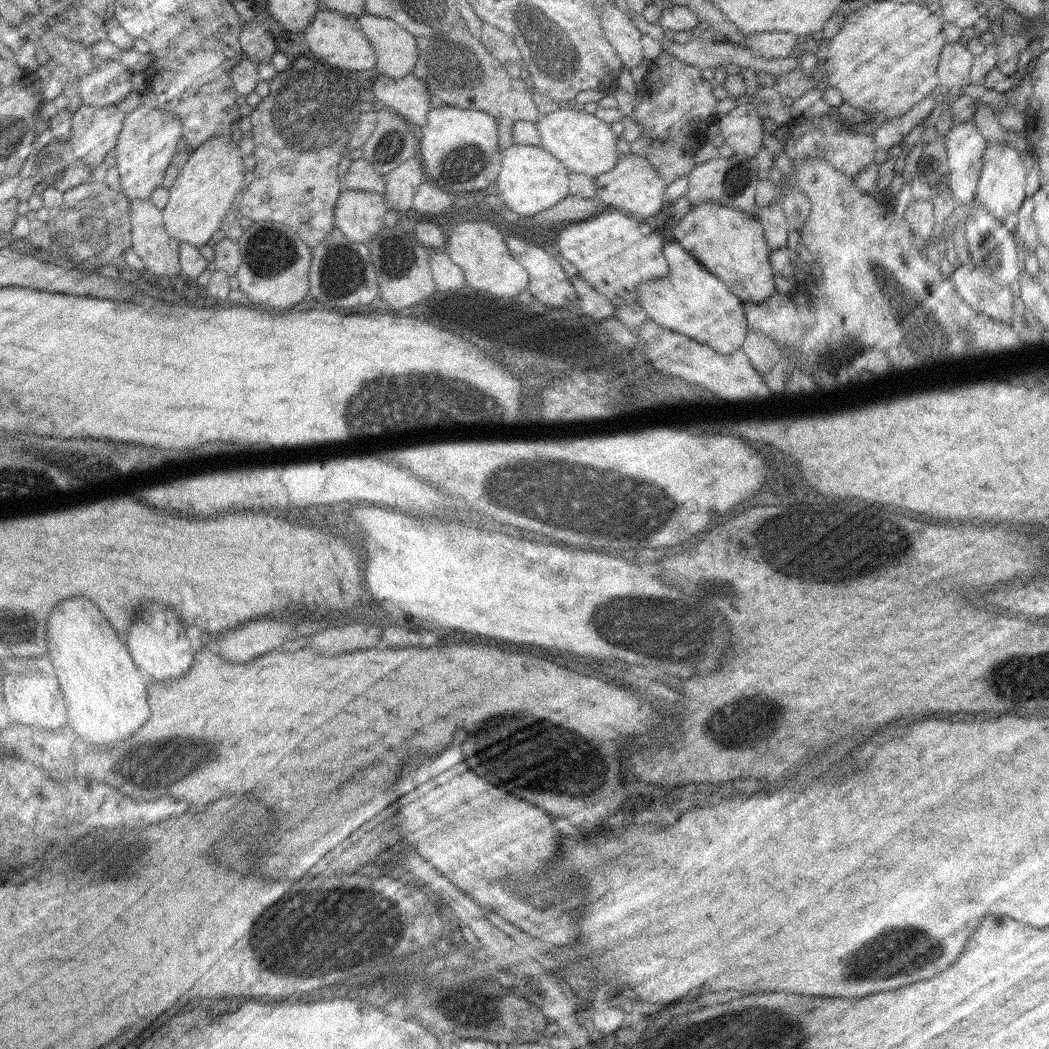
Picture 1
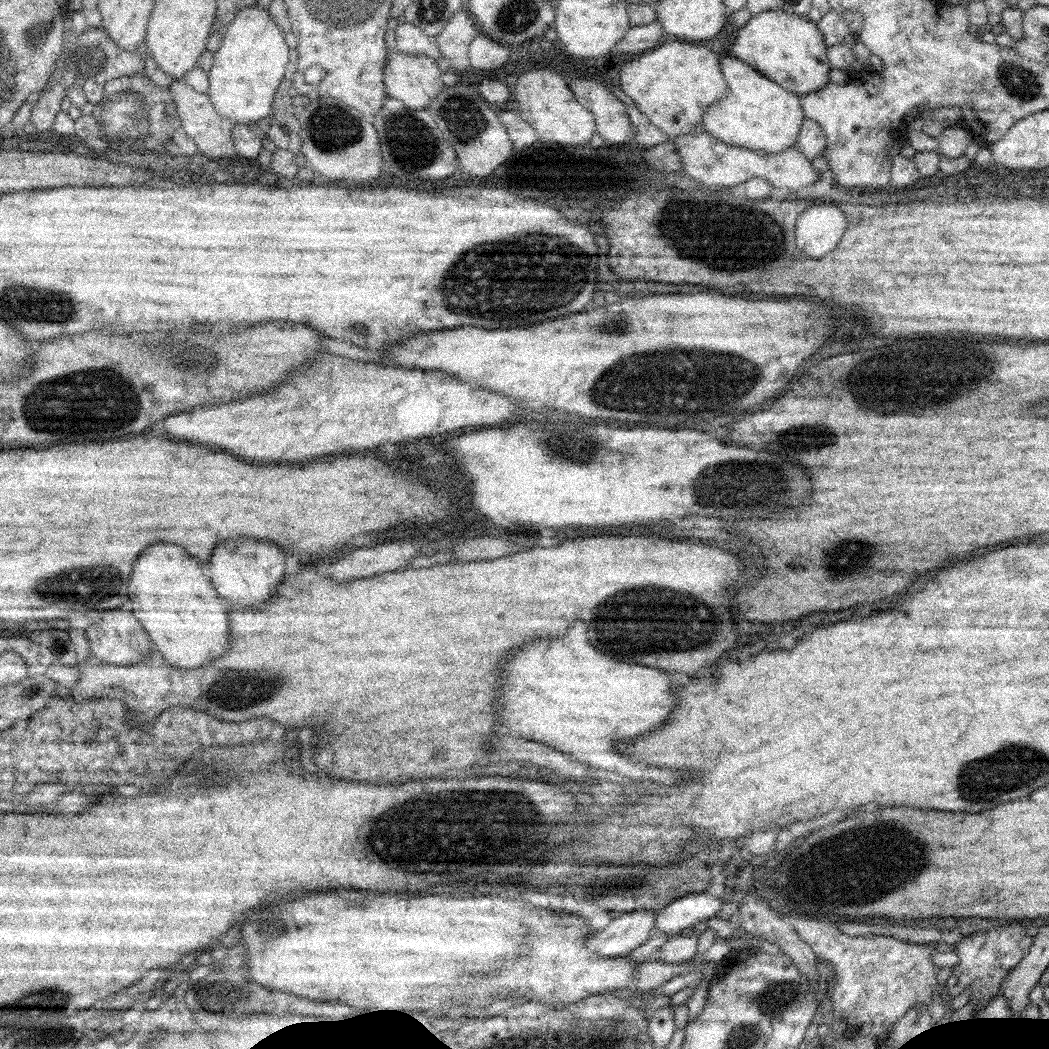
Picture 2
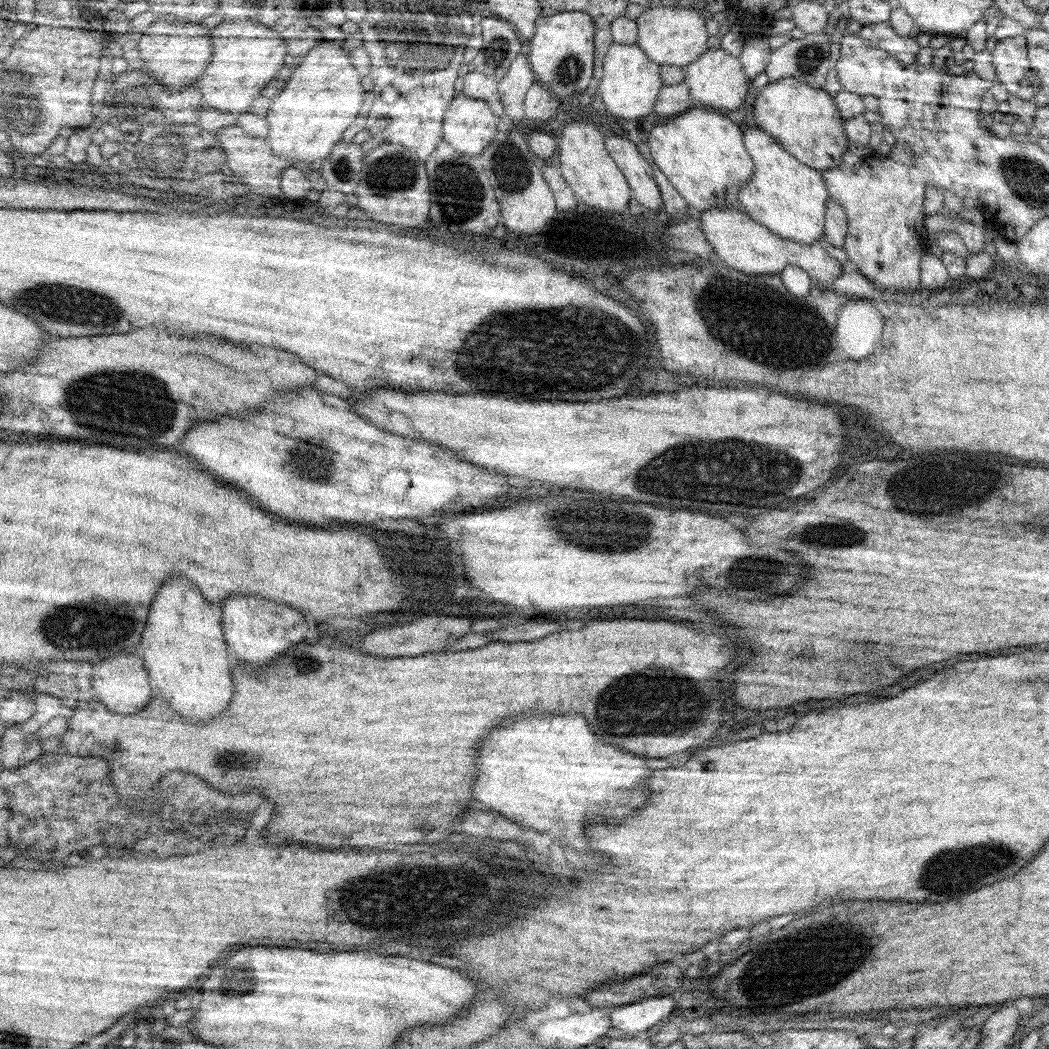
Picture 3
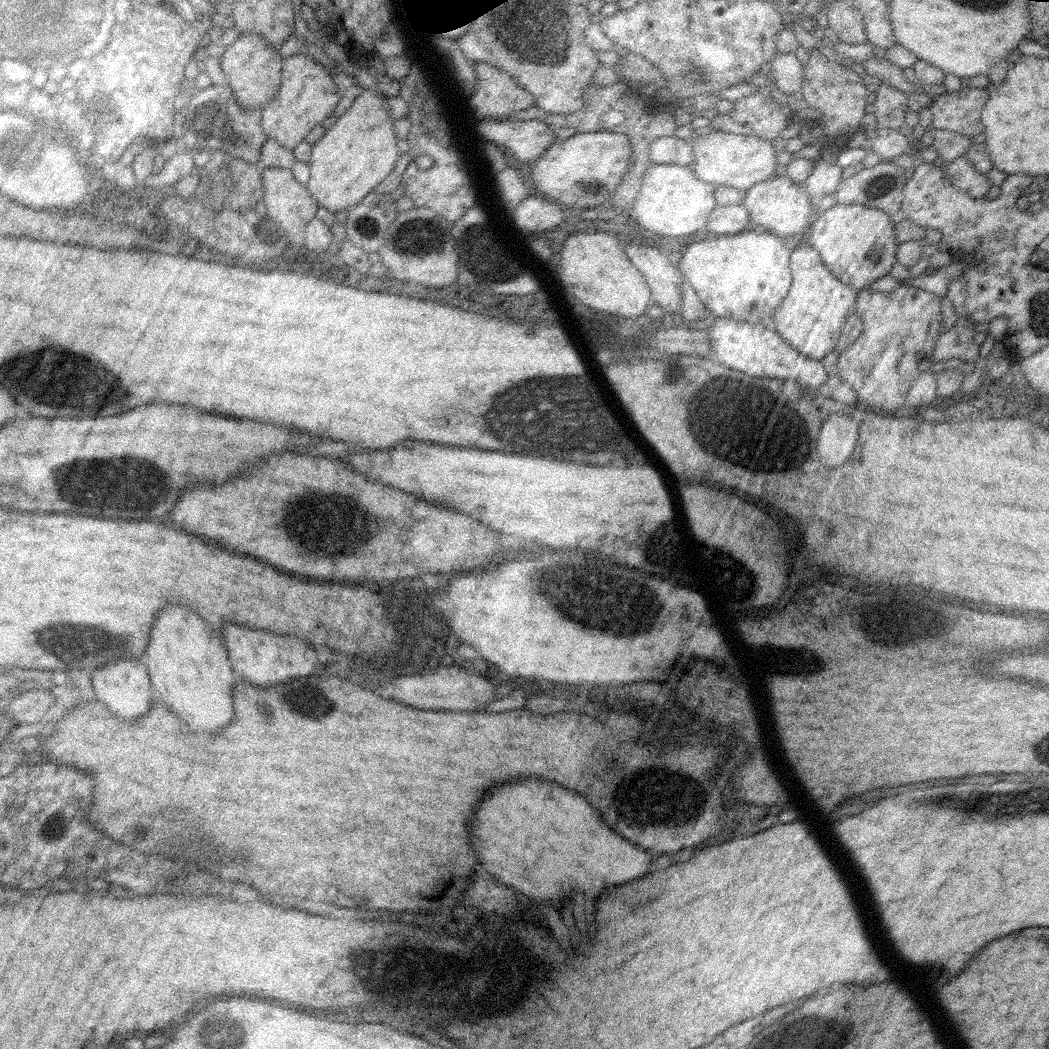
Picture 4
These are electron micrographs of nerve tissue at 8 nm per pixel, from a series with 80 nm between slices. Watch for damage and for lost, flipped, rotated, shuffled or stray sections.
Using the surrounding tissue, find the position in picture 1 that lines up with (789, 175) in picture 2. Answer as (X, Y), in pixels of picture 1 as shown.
(735, 388)

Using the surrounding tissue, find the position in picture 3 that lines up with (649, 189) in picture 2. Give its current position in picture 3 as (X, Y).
(694, 268)

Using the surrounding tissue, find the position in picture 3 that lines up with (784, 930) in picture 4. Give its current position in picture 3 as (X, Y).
(774, 845)

